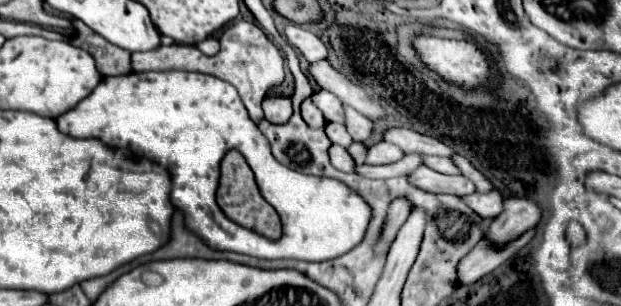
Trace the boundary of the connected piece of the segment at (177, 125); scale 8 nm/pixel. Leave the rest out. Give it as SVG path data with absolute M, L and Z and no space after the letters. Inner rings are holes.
M141 72L103 78L91 96L83 98L55 122L61 132L73 138L99 138L109 146L125 148L135 156L145 156L167 166L173 176L173 206L185 212L187 228L215 250L229 250L267 260L295 258L323 262L353 250L363 240L371 220L371 206L345 182L301 174L277 162L267 138L247 116L235 88L207 74ZM231 148L239 148L245 160L249 160L263 198L281 216L283 234L279 240L267 240L265 236L227 220L217 206L215 192L219 186L219 164Z

